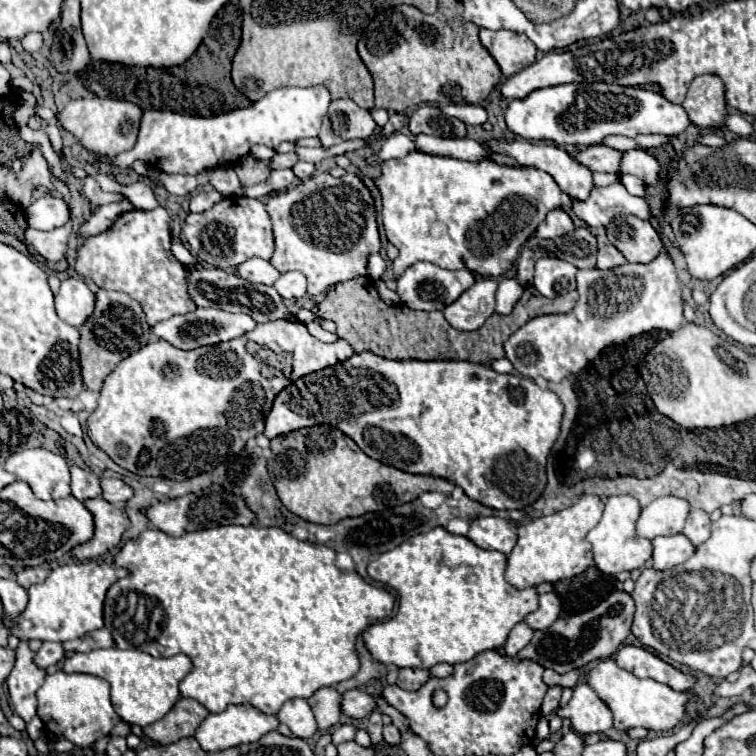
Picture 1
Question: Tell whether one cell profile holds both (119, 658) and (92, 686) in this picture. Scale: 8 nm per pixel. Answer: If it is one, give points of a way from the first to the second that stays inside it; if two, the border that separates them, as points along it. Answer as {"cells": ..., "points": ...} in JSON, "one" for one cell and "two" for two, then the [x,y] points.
{"cells":"two","points":[[61,669],[65,673],[86,673],[96,675],[108,681],[110,683],[111,703],[120,720]]}

